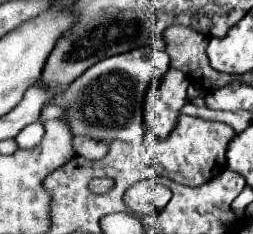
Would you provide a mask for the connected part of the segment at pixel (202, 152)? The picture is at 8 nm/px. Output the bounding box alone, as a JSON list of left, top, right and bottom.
[166,116,234,186]

